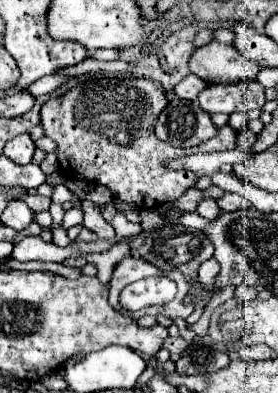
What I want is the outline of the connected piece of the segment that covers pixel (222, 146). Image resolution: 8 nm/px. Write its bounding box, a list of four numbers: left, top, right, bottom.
[40,77,238,209]

